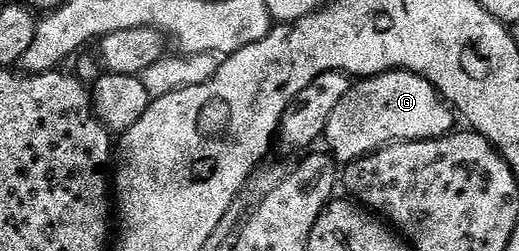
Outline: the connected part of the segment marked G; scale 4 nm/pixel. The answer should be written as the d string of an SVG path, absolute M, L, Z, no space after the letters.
M402 70L386 72L380 76L368 76L352 83L345 98L341 98L337 110L333 110L333 114L329 117L325 148L340 165L346 166L361 159L362 156L376 152L378 148L386 148L389 144L400 144L402 140L436 140L442 136L449 136L456 127L455 120L457 121L457 116L451 105L423 76Z

